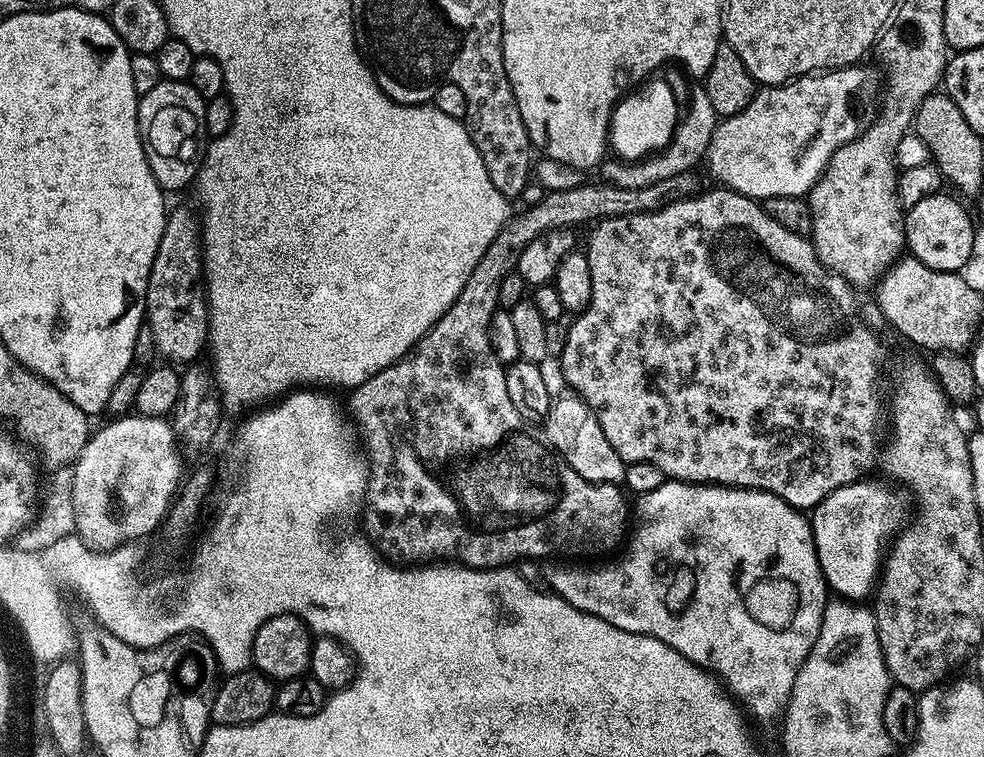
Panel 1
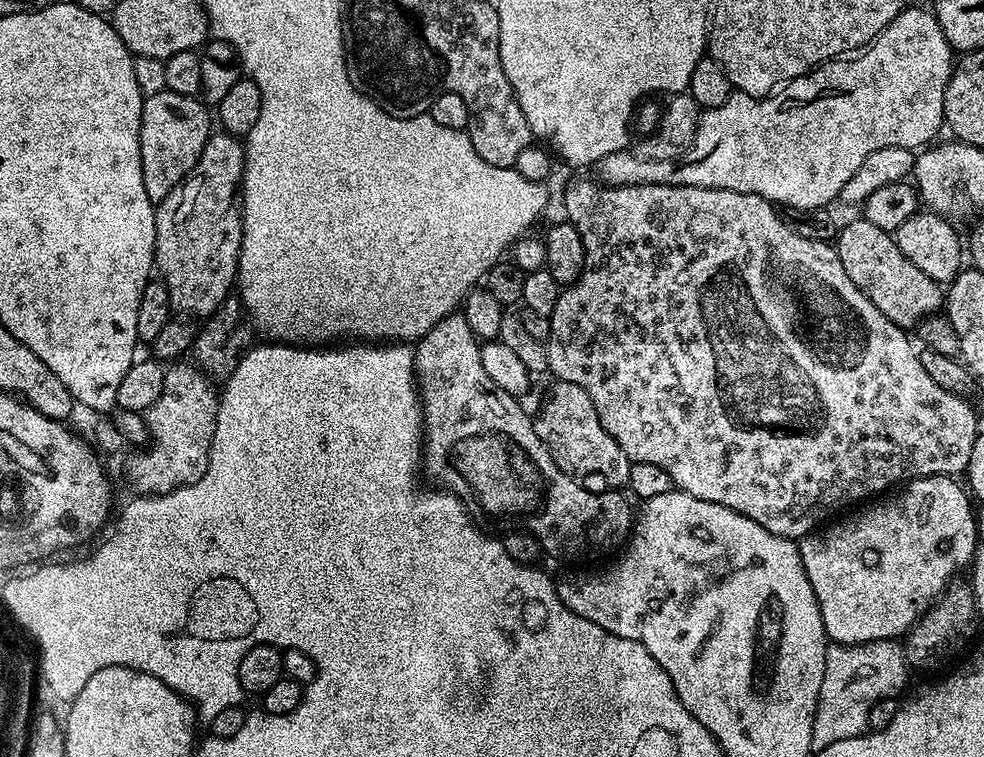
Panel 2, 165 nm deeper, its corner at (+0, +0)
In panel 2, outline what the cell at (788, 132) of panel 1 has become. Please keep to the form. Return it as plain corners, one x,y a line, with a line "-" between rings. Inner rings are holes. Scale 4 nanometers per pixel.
909,6
903,12
898,13
891,24
872,41
871,45
859,54
851,58
837,58
827,61
818,68
813,68
807,76
800,76
796,80
790,80
783,85
775,94
769,94
763,98
747,96
745,92
733,91
732,96
722,106
709,108
701,111
698,130
694,134
694,142
691,148
684,153
678,160
644,160
637,156
635,151
625,150
606,154
594,166
594,176
599,183
605,184
608,188
621,188
622,186
698,186
699,188
725,188
735,192
749,192
755,196
762,196
766,200
772,201
776,206
787,206
790,208
823,208
831,205
831,200
835,201
839,197
842,186
850,182
854,170
870,158
874,150
886,150
886,146
902,146
913,150
923,149
931,145
937,139
936,135
940,132
940,124
945,123
944,118
944,95
948,89
948,79
952,77
954,67
954,49
948,43
946,34
942,26
936,21
935,15
927,7
915,8

